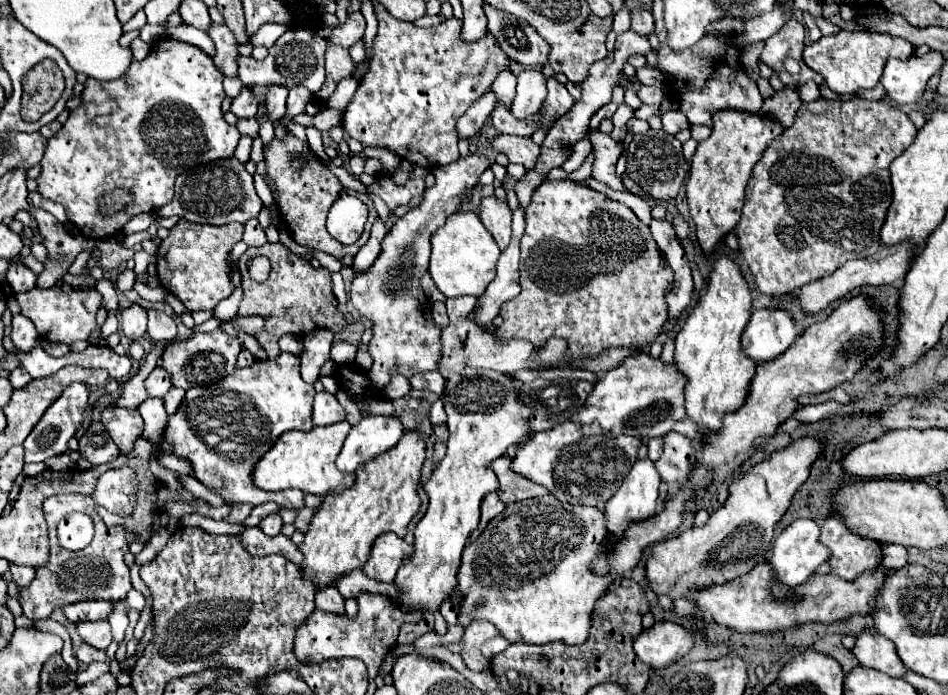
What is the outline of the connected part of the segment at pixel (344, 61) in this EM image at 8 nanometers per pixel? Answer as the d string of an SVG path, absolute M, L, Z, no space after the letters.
M330 44L325 53L326 80L323 88L319 90L319 94L315 94L315 100L321 102L321 104L325 104L329 100L329 96L337 88L337 82L345 76L351 76L353 70L355 70L353 60L349 56L349 50Z

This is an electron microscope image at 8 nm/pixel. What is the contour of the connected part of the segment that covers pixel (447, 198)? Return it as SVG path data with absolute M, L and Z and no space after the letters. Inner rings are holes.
M477 154L467 158L459 158L447 166L435 166L433 176L437 178L433 188L425 190L423 202L401 216L391 232L383 240L383 250L375 264L369 268L365 276L357 276L351 284L351 302L359 310L361 316L373 322L373 340L369 342L369 354L373 356L373 366L367 370L369 378L379 386L387 386L387 382L395 374L403 374L411 378L419 372L429 372L439 368L441 360L441 330L431 318L431 304L423 294L419 280L429 268L431 242L429 238L437 228L441 228L447 216L461 210L459 196L473 188L479 176L489 168L489 160Z

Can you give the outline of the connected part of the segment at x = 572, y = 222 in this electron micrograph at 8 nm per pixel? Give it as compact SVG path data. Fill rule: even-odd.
M561 180L561 182L543 182L541 186L537 186L537 190L533 192L531 204L525 210L525 234L521 238L521 294L509 302L505 302L501 306L499 316L503 318L503 324L495 330L493 336L497 336L499 340L511 340L511 338L519 338L519 340L527 340L533 342L535 350L543 348L545 342L549 338L563 338L567 340L567 354L563 356L565 364L575 362L577 358L597 358L601 356L605 350L609 348L627 348L627 350L643 350L649 348L655 340L659 330L663 328L663 324L667 322L667 302L665 296L667 292L671 292L673 286L673 270L671 266L667 266L667 260L663 258L663 254L659 254L659 246L655 246L655 240L651 238L651 230L649 226L645 226L631 208L627 208L621 202L615 202L611 198L607 198L601 192L591 190L589 186L583 186L579 182L571 182L571 180Z

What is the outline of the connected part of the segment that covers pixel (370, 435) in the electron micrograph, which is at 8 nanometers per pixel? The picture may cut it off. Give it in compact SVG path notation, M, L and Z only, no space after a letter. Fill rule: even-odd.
M363 416L361 422L351 428L345 446L335 460L337 468L341 472L353 474L375 456L391 450L401 436L403 426L397 416Z

